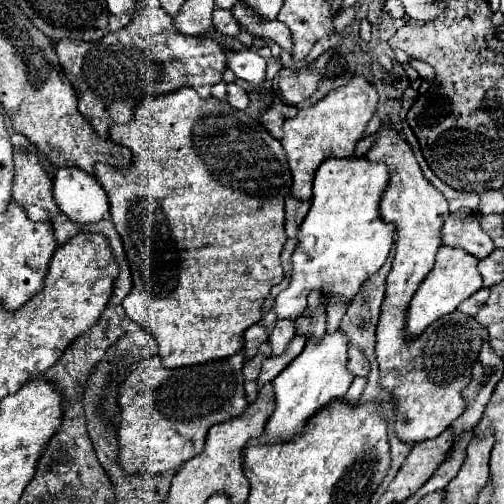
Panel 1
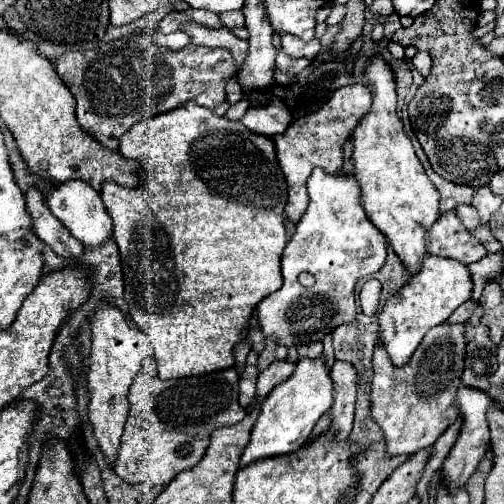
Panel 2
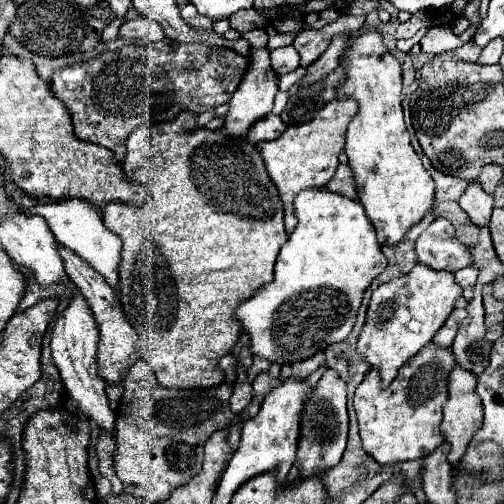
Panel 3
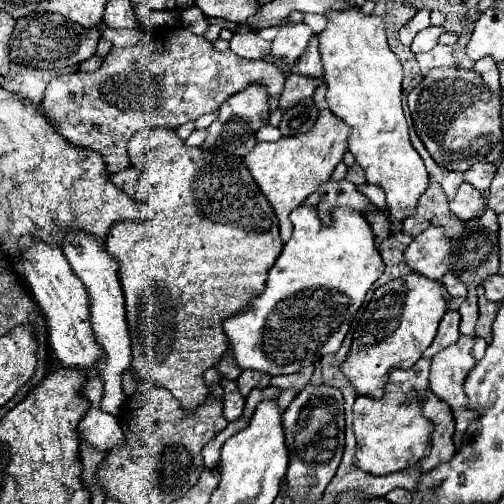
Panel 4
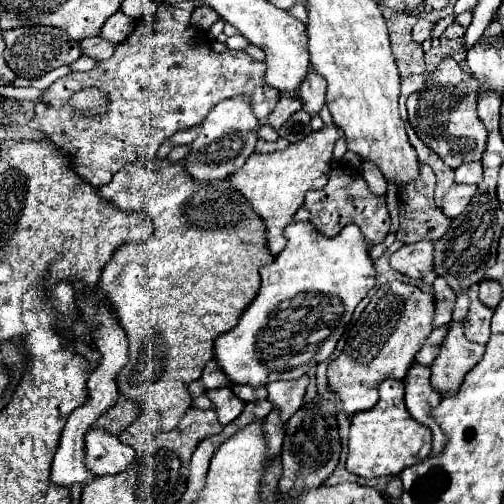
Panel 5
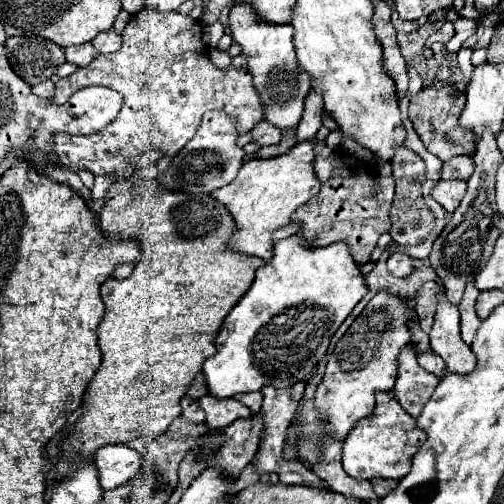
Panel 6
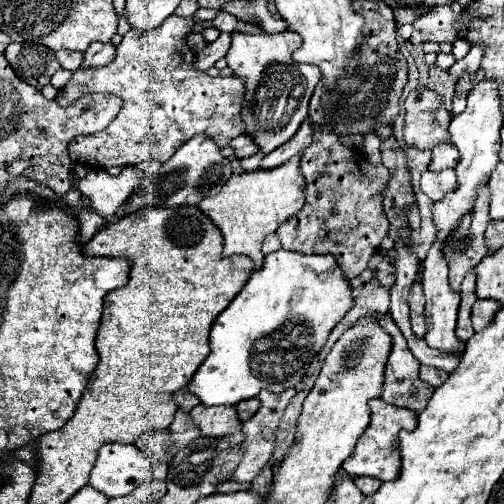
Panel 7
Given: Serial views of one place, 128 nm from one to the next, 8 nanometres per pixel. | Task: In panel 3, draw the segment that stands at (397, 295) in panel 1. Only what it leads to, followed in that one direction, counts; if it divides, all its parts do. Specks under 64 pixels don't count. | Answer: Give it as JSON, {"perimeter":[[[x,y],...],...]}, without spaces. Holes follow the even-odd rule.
{"perimeter":[[[366,28],[350,36],[338,66],[344,68],[346,76],[338,86],[336,98],[350,98],[358,102],[358,112],[346,132],[346,154],[348,164],[354,170],[360,202],[376,228],[378,240],[396,244],[434,204],[434,180],[410,146],[410,136],[404,124],[400,106],[400,62],[382,44],[380,30]],[[430,342],[398,370],[398,376],[388,388],[378,390],[380,380],[374,370],[370,370],[358,384],[354,408],[358,414],[362,446],[366,454],[372,456],[380,466],[396,466],[418,458],[422,460],[444,442],[440,432],[442,404],[446,402],[448,374],[454,364],[456,360],[452,348],[440,348]]]}

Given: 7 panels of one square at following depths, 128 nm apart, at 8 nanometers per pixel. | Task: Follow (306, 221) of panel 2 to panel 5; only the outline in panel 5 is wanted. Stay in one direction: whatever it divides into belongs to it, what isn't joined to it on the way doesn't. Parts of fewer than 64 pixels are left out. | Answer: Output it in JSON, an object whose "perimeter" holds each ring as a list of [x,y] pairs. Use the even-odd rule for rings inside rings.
{"perimeter":[[[290,222],[284,230],[284,236],[286,248],[270,266],[260,268],[262,284],[256,298],[242,312],[238,324],[232,330],[220,334],[220,338],[214,342],[214,358],[232,384],[260,388],[268,382],[298,380],[304,376],[310,368],[324,362],[332,354],[336,342],[352,318],[354,308],[374,286],[374,264],[356,224],[348,224],[338,236],[326,238],[308,222]]]}

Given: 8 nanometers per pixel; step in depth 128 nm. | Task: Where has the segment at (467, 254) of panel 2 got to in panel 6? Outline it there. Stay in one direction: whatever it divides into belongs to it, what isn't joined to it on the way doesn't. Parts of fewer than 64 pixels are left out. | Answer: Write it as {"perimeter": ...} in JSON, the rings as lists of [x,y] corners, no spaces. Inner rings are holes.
{"perimeter":[[[392,254],[390,258],[388,258],[388,272],[392,274],[392,276],[396,276],[396,278],[406,278],[406,276],[410,276],[410,272],[414,270],[414,260],[410,258],[410,256],[406,256],[406,254]]]}

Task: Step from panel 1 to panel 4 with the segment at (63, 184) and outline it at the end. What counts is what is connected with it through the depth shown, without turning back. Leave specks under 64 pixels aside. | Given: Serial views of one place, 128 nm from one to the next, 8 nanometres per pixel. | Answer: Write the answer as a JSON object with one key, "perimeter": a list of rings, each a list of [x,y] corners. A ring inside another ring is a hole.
{"perimeter":[[[70,232],[62,244],[64,256],[68,264],[72,266],[74,274],[82,280],[88,298],[90,298],[90,324],[96,342],[100,344],[104,356],[100,362],[96,362],[98,376],[104,386],[100,410],[118,414],[122,404],[124,404],[124,392],[122,392],[122,374],[130,366],[130,336],[126,328],[126,314],[124,314],[124,296],[120,282],[116,278],[118,274],[118,262],[112,260],[112,256],[106,252],[106,246],[96,242],[92,236],[84,236],[84,232]]]}

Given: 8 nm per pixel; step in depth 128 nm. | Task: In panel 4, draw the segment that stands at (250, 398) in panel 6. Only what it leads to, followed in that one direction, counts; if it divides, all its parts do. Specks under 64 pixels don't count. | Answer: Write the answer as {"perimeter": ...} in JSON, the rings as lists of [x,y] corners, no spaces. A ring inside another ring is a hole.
{"perimeter":[[[244,370],[244,372],[240,374],[240,378],[238,378],[238,388],[240,388],[240,392],[242,392],[244,396],[248,396],[248,394],[258,386],[260,376],[262,376],[262,374],[258,374],[258,372],[254,372],[254,370]]]}

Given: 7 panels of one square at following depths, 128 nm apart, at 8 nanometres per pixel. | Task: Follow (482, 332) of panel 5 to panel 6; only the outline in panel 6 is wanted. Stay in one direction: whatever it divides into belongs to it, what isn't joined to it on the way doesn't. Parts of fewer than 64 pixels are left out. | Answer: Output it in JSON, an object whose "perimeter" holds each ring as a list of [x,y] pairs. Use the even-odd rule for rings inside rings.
{"perimeter":[[[470,280],[466,284],[466,290],[464,290],[464,298],[460,302],[460,316],[462,316],[462,322],[460,322],[460,332],[462,332],[462,340],[466,344],[472,344],[474,340],[474,334],[478,330],[478,326],[482,324],[476,316],[476,310],[474,310],[474,304],[476,304],[476,296],[478,296],[478,288],[474,286],[474,282]]]}

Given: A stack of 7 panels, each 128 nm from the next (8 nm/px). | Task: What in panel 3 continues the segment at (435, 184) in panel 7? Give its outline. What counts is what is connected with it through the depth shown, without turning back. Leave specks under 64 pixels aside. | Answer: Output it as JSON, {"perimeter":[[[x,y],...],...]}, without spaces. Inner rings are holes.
{"perimeter":[[[472,182],[464,194],[458,200],[460,208],[468,214],[468,218],[476,224],[476,226],[484,226],[490,222],[490,214],[492,214],[492,196],[486,194],[478,182]]]}

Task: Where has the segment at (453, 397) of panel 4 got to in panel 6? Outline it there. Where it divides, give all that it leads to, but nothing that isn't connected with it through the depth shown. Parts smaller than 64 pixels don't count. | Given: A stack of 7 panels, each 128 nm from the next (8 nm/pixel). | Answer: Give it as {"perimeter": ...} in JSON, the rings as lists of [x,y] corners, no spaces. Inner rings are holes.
{"perimeter":[[[442,284],[436,300],[438,304],[430,330],[430,346],[444,360],[446,374],[468,374],[476,368],[476,356],[472,354],[470,346],[466,346],[460,338],[458,306],[448,302]]]}

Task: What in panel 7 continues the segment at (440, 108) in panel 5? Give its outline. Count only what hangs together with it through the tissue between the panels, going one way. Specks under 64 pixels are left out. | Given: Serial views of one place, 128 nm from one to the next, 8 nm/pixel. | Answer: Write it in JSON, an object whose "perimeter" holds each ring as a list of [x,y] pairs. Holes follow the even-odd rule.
{"perimeter":[[[412,90],[406,98],[406,120],[404,120],[404,142],[416,148],[434,148],[438,142],[448,140],[450,112],[444,108],[442,96],[432,90]]]}

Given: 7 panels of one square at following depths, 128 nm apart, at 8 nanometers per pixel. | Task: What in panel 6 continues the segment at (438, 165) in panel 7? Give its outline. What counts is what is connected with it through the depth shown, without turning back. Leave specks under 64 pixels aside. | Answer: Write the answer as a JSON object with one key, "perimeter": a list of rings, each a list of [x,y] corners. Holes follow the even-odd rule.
{"perimeter":[[[454,156],[454,160],[442,164],[444,180],[452,180],[452,178],[468,180],[472,172],[474,172],[474,164],[472,164],[472,158],[468,158],[468,156]]]}

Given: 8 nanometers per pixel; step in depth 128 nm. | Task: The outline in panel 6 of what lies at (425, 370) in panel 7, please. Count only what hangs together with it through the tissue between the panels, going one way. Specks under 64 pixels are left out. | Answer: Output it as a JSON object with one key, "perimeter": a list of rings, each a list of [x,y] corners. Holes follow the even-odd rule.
{"perimeter":[[[434,352],[418,354],[418,364],[420,364],[426,372],[430,372],[430,374],[434,374],[434,376],[438,376],[438,378],[442,378],[442,376],[446,374],[446,364],[444,364],[444,360],[442,360],[438,354],[434,354]]]}

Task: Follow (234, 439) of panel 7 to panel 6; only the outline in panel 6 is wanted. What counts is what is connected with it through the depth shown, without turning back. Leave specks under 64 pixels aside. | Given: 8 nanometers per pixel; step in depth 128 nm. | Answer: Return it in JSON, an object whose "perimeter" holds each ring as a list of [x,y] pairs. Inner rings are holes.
{"perimeter":[[[204,396],[198,400],[200,408],[206,412],[206,426],[212,430],[226,428],[238,418],[248,418],[252,412],[238,400],[228,398],[228,400],[218,400],[214,396]]]}

